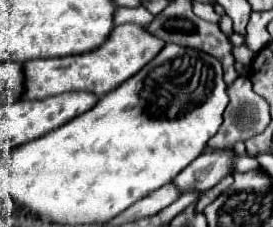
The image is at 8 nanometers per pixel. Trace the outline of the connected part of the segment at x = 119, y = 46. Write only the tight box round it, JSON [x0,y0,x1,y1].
[22,23,166,99]

